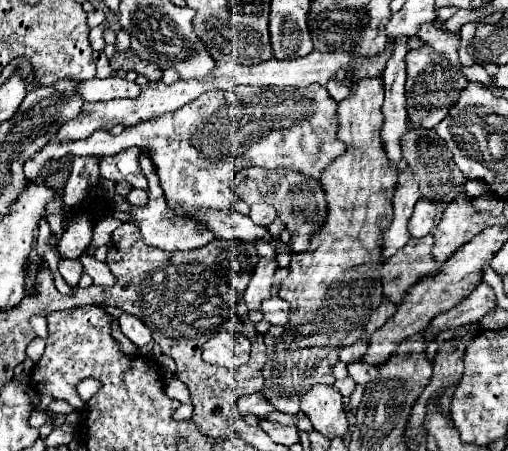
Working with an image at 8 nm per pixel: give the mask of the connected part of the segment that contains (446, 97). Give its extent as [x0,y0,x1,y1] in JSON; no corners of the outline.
[406,46,468,130]

